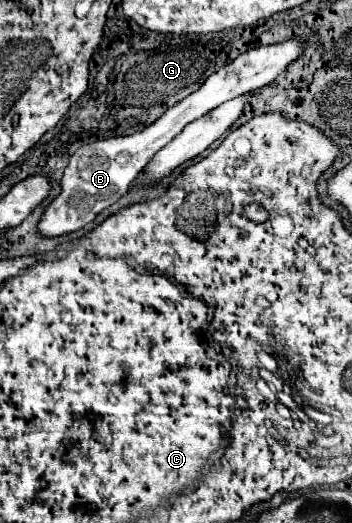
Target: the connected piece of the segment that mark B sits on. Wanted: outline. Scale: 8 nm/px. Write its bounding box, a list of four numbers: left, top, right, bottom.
[39,38,309,236]

